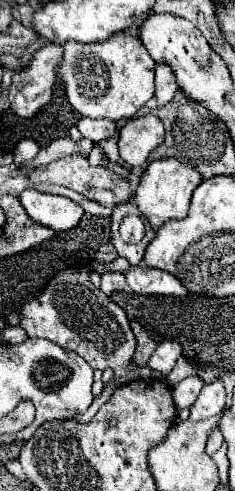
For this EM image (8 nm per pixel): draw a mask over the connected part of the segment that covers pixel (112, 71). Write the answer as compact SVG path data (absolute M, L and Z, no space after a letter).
M116 33L100 43L84 45L68 41L64 45L60 79L64 81L68 101L82 117L120 121L132 119L154 97L154 65L140 37Z

